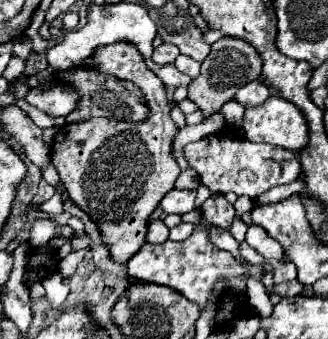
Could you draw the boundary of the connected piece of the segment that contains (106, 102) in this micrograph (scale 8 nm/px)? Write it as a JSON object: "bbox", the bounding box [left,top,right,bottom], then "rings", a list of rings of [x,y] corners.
{"bbox":[60,67,148,123],"rings":[[[84,67],[62,71],[60,79],[70,83],[80,95],[78,107],[66,117],[66,123],[78,123],[78,121],[86,121],[92,117],[110,117],[118,121],[146,121],[148,117],[148,107],[144,105],[146,101],[144,101],[142,91],[128,81],[122,81],[118,77],[112,77],[94,69],[84,69]]]}

